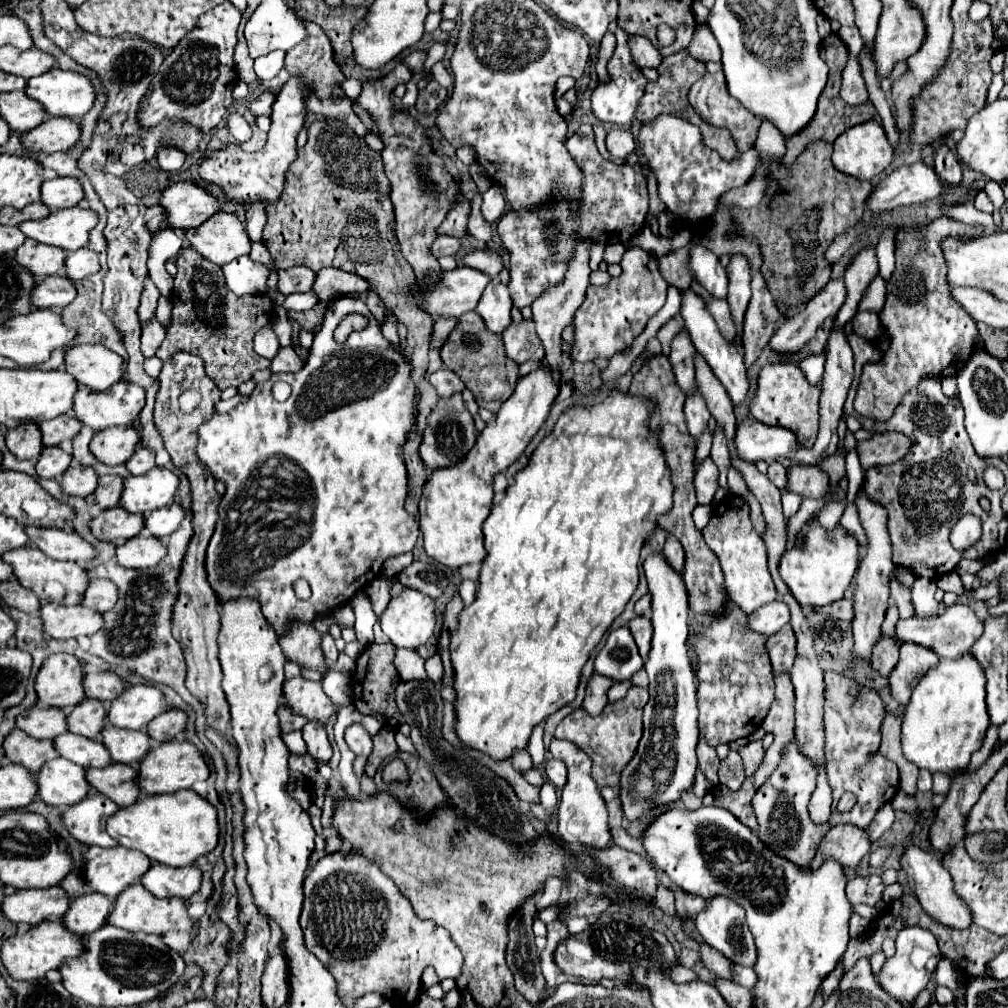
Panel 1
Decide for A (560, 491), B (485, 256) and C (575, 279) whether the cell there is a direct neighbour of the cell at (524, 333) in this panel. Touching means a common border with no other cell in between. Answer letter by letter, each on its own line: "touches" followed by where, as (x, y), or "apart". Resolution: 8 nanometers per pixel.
A: apart
B: apart
C: touches (539, 338)

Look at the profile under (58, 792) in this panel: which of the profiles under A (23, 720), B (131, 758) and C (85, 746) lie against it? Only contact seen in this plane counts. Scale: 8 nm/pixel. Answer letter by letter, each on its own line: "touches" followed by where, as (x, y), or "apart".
A: apart
B: apart
C: touches (72, 761)

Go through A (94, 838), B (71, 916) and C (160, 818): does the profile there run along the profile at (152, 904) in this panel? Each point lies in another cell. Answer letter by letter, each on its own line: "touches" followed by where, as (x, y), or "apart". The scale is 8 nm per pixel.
A: apart
B: touches (110, 912)
C: apart

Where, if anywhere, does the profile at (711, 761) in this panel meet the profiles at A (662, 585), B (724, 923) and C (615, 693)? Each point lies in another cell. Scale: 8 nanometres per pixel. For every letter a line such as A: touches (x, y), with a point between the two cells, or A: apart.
A: touches (696, 754)
B: apart
C: apart

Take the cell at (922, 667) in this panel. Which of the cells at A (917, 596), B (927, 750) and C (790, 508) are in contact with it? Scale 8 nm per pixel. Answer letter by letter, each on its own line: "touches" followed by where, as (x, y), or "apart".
A: apart
B: touches (919, 681)
C: apart

